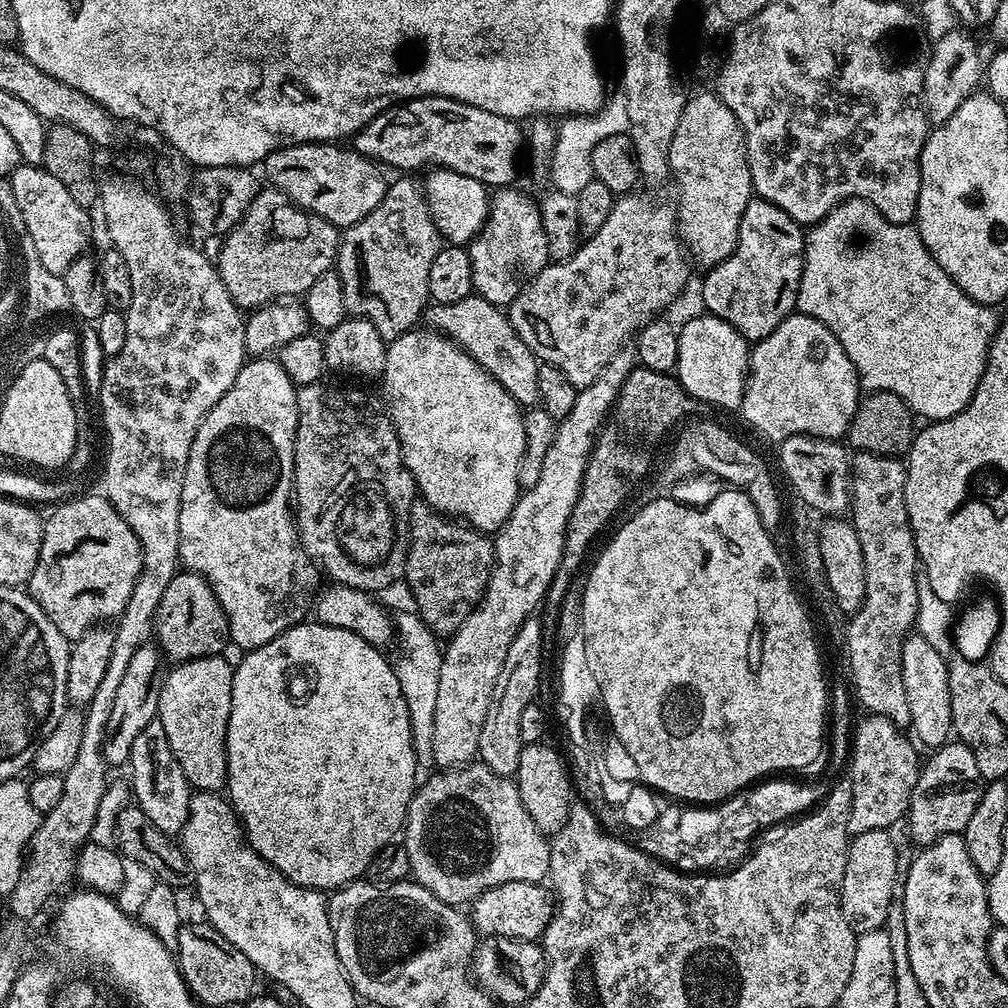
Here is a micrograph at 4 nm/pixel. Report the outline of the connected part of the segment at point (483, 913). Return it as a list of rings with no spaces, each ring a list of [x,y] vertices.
[[[502,882],[502,886],[494,886],[471,901],[471,908],[472,926],[481,937],[505,936],[539,941],[552,920],[554,896],[543,883]]]

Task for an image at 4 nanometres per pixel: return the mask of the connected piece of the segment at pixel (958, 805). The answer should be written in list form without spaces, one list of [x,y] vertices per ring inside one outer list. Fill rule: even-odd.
[[[964,743],[941,744],[929,756],[932,757],[928,761],[923,761],[906,813],[908,832],[920,846],[932,844],[943,836],[963,833],[970,814],[974,814],[974,806],[978,806],[980,795],[984,793],[974,754]]]

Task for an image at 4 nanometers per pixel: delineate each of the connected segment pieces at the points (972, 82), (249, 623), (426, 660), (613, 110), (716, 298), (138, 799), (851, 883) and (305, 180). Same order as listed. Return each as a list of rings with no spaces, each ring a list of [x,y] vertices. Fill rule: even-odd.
[[[957,28],[943,35],[931,47],[928,64],[923,74],[923,106],[931,125],[944,124],[958,106],[979,87],[983,79],[986,52],[970,36],[971,33]]]
[[[252,358],[244,365],[238,374],[234,386],[226,390],[226,394],[208,411],[204,421],[198,426],[198,434],[194,438],[194,446],[190,446],[190,458],[186,462],[186,478],[182,482],[182,502],[178,514],[180,527],[180,559],[179,563],[187,571],[198,572],[207,580],[214,590],[218,602],[228,619],[228,635],[233,645],[237,644],[240,650],[251,650],[258,646],[270,644],[275,636],[301,623],[304,616],[309,615],[314,604],[314,597],[321,587],[322,572],[314,563],[311,556],[300,545],[300,536],[296,532],[294,519],[294,501],[292,498],[292,475],[294,474],[294,442],[296,441],[296,394],[298,388],[292,379],[282,370],[279,359]]]
[[[415,610],[395,613],[394,632],[398,637],[398,644],[400,640],[401,650],[404,651],[404,657],[398,662],[395,661],[394,667],[410,714],[412,745],[416,751],[416,763],[420,766],[431,765],[433,763],[434,706],[438,703],[438,674],[440,673],[442,648],[441,645],[436,645],[438,643],[436,633],[429,628],[428,623]]]
[[[616,92],[605,101],[599,111],[587,116],[565,117],[557,127],[555,148],[548,163],[551,184],[557,191],[576,195],[586,183],[594,179],[592,154],[594,147],[603,138],[610,138],[613,134],[627,132],[629,128],[629,114],[623,93]]]
[[[753,198],[746,206],[746,214],[742,214],[736,249],[730,254],[730,258],[707,269],[705,276],[708,277],[705,278],[704,289],[700,292],[705,306],[708,307],[705,308],[707,315],[722,318],[749,342],[765,340],[787,316],[793,315],[796,308],[796,295],[804,269],[805,239],[805,229],[794,218],[790,218],[786,210],[765,200]]]
[[[159,718],[151,720],[148,725],[142,728],[138,738],[134,738],[133,748],[130,750],[126,764],[128,768],[132,767],[130,792],[134,797],[135,807],[140,808],[142,814],[146,814],[146,818],[150,818],[150,822],[154,822],[154,826],[158,826],[158,830],[162,830],[166,835],[175,837],[177,834],[183,833],[186,826],[186,818],[190,814],[190,798],[194,789],[188,783],[186,774],[182,774],[182,766],[178,766],[178,758],[174,758],[174,750],[170,750],[170,742],[166,738],[166,730],[162,727],[162,722]]]
[[[870,830],[866,834],[851,837],[846,874],[840,887],[840,905],[846,922],[857,934],[883,929],[888,917],[894,882],[898,879],[896,844],[892,841],[892,834],[888,830]]]
[[[313,142],[310,144],[289,143],[283,148],[271,152],[262,162],[262,169],[268,175],[268,180],[273,184],[276,192],[286,194],[288,199],[298,208],[310,212],[314,216],[321,216],[329,220],[337,228],[343,230],[351,224],[357,224],[366,214],[370,214],[382,202],[386,180],[377,167],[368,157],[358,154],[351,147],[345,148],[336,142]]]

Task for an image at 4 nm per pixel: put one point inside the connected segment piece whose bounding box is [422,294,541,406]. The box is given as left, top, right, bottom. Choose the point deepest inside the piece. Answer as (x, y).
(479, 328)

